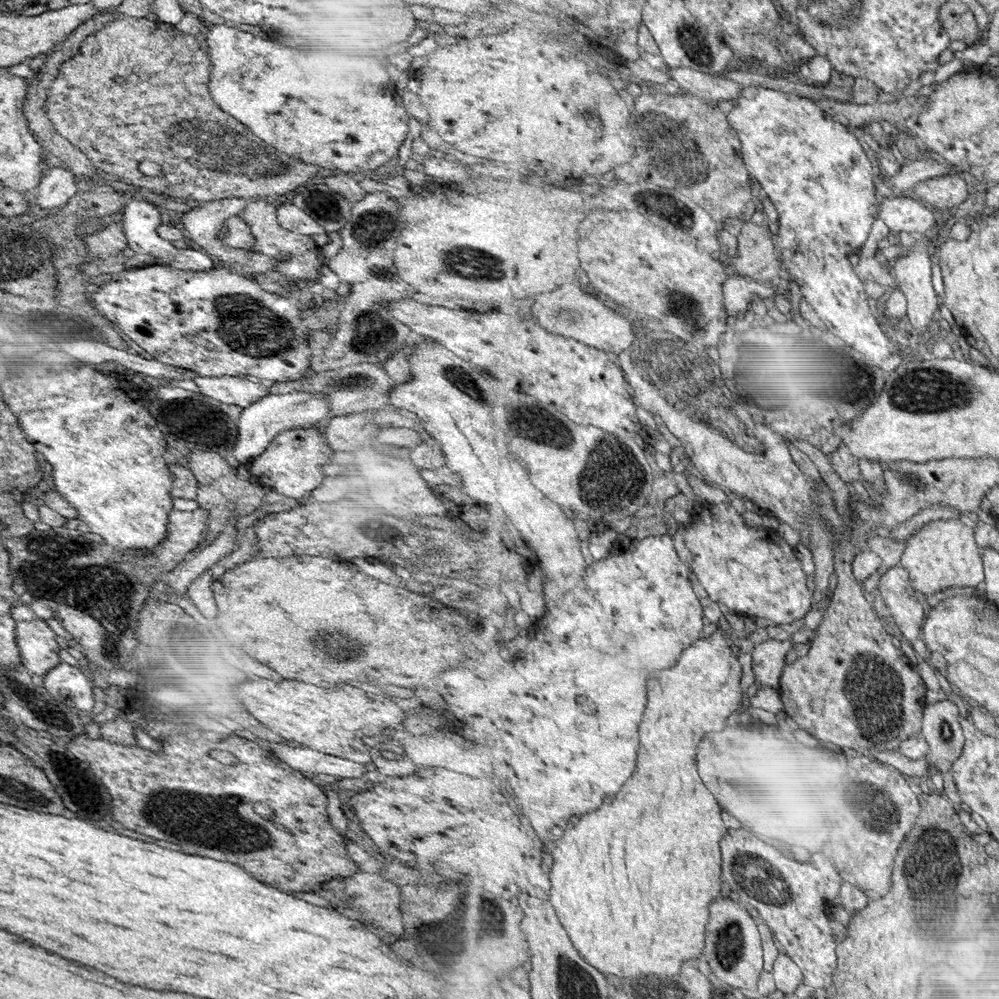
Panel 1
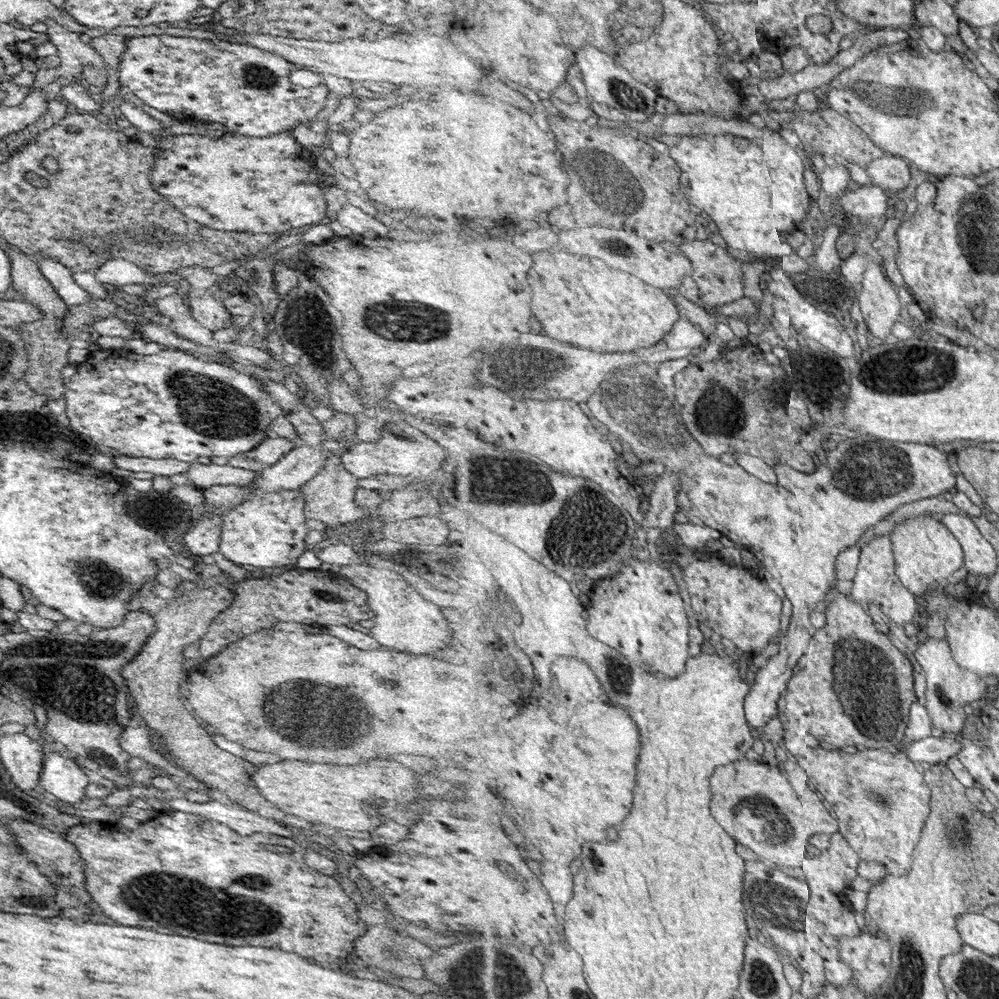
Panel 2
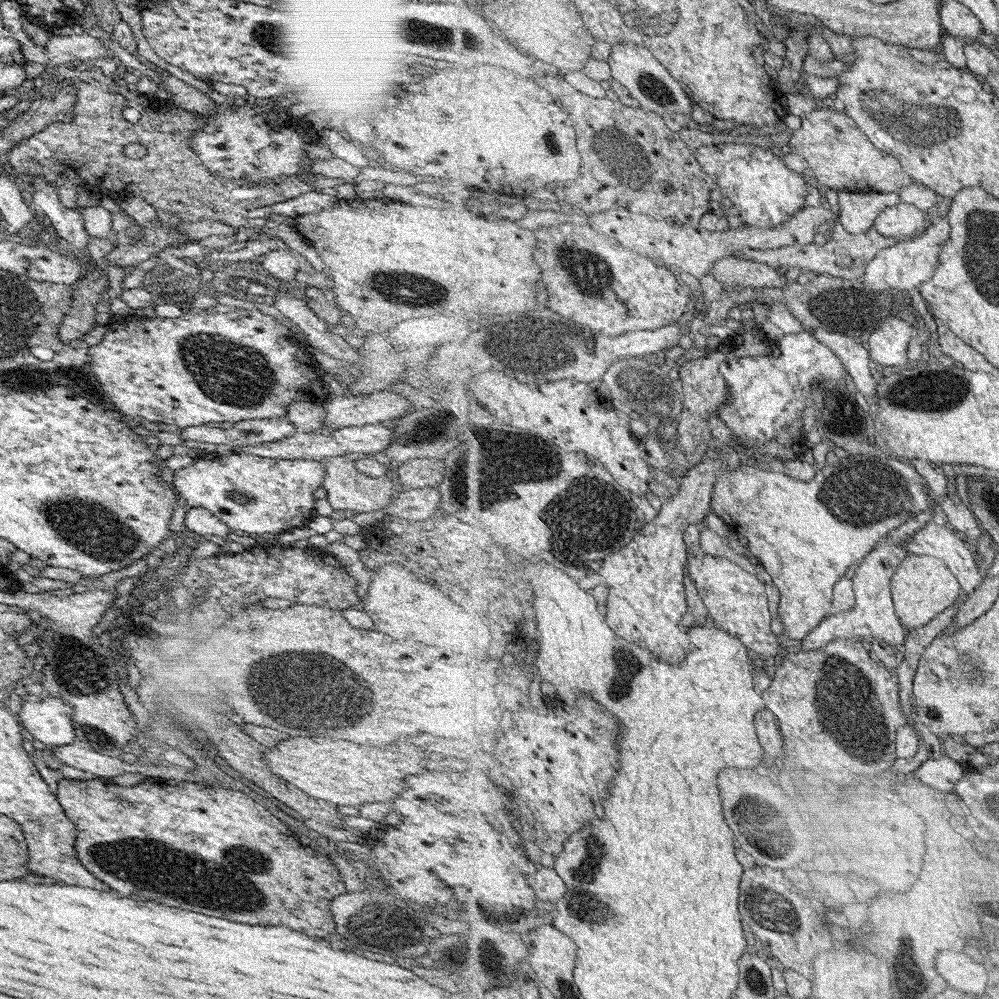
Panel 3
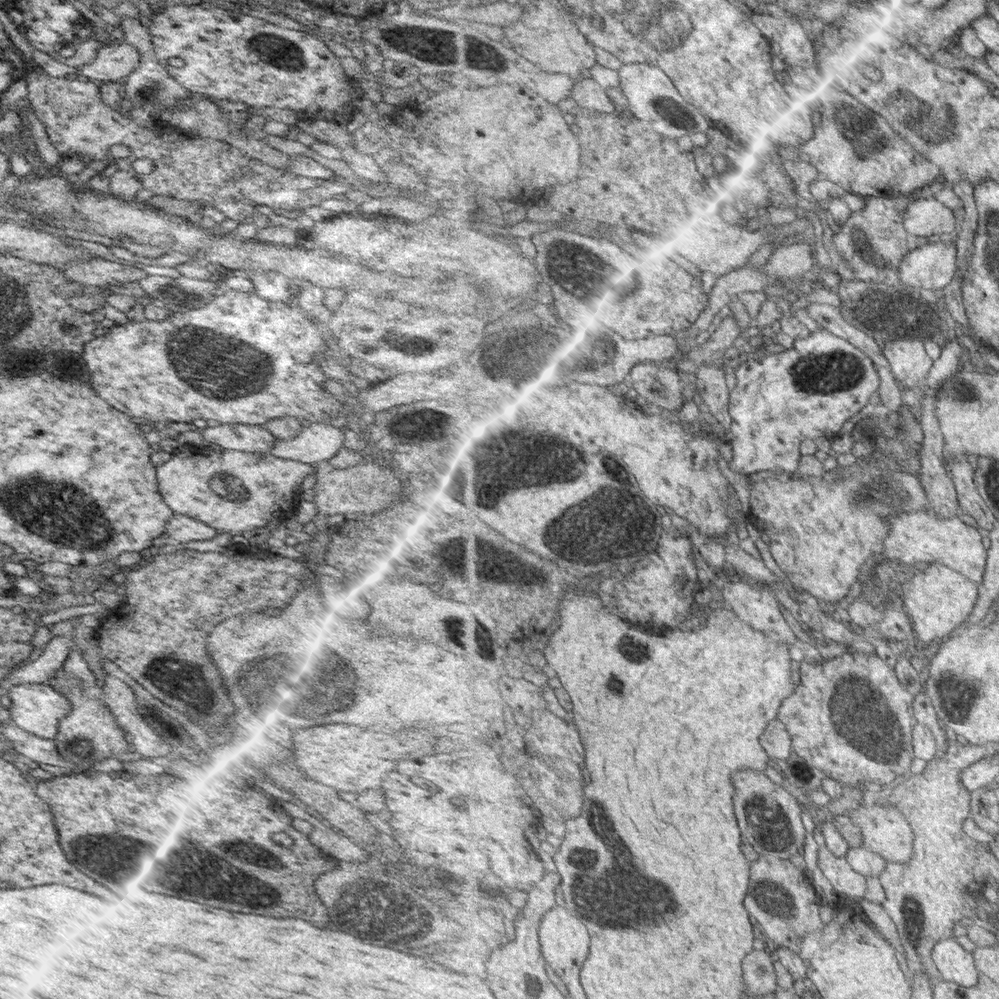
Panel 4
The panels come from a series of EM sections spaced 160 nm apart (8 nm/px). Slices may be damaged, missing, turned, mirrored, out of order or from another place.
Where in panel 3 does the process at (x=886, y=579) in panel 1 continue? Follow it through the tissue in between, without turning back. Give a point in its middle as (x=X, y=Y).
(x=875, y=616)

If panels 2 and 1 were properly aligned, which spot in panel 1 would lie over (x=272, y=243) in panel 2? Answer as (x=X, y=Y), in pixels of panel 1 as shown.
(x=336, y=169)

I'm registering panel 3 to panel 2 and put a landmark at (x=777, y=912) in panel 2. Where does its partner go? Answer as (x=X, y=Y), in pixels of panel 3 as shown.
(x=764, y=913)

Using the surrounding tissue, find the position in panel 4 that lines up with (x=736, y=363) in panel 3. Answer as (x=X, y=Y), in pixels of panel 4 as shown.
(x=749, y=364)

